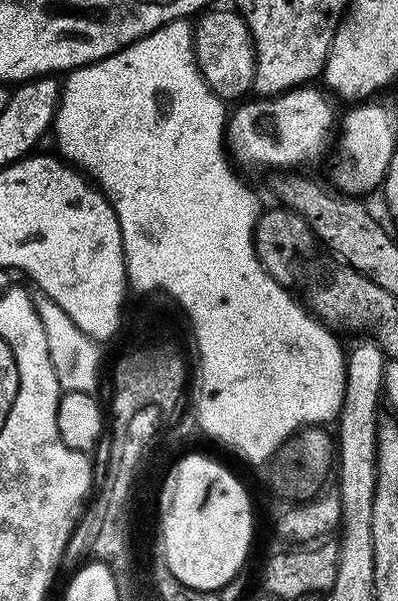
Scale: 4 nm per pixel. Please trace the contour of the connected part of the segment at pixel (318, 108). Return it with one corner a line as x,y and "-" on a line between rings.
301,86
299,88
292,88
289,92
282,92
278,96
271,98
255,98
256,100
249,99
247,102
241,103
240,108
236,113
229,115
226,120
226,148
229,153
236,152
236,156
244,164
269,164
270,167
276,168
274,170
296,170
299,169
299,164
312,164
324,151
328,148
328,139
333,139
334,129
338,124
338,112
336,116
336,108
331,104
333,101
330,99
327,91
321,90
316,86

